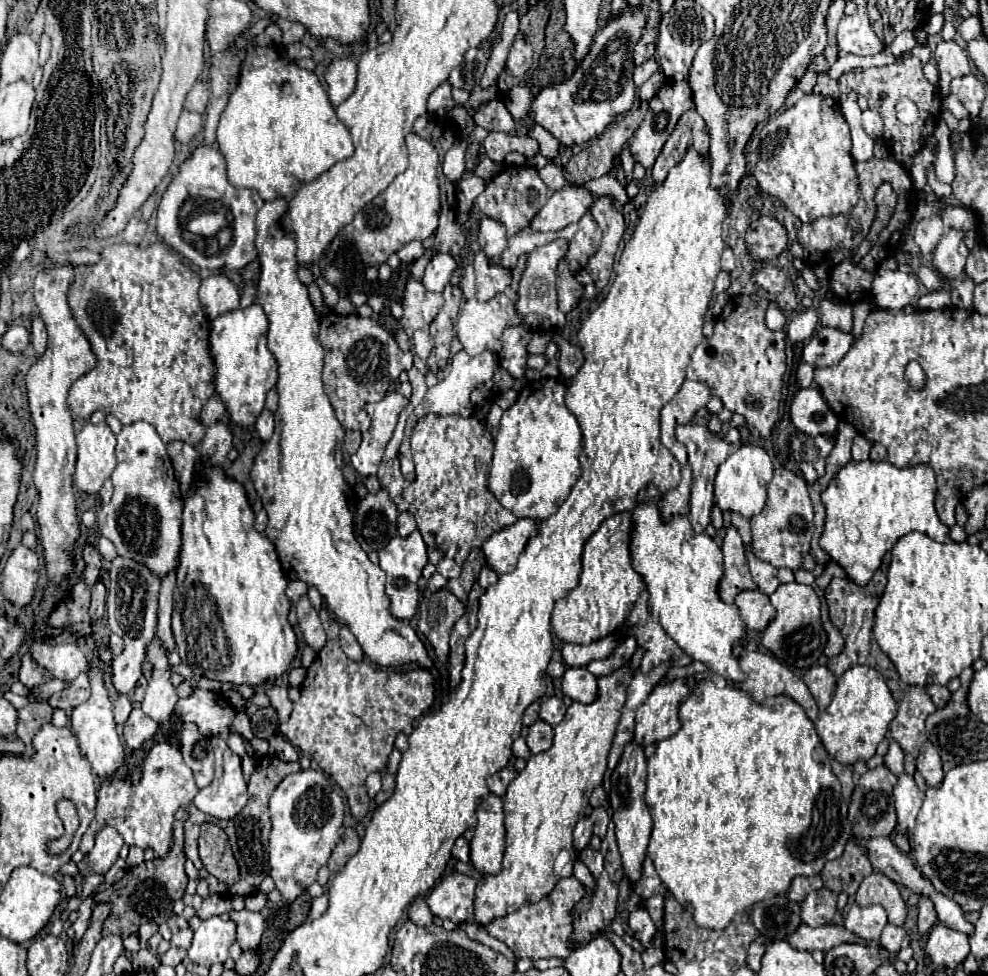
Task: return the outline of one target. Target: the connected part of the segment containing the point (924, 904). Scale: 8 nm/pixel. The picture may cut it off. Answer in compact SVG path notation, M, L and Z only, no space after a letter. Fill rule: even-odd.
M922 895L918 901L918 931L926 935L936 925L936 921L938 917L934 911L934 903L926 895Z

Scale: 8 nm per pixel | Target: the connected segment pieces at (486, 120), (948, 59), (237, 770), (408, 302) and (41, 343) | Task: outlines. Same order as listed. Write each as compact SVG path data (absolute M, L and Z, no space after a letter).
M488 101L480 107L476 107L472 117L474 117L474 123L478 127L484 127L488 131L508 133L514 129L514 119L502 101Z
M940 41L934 51L934 59L936 59L938 73L940 73L938 91L942 95L950 95L950 81L954 77L972 73L968 53L956 41Z
M212 737L210 739L212 745L214 745L214 753L216 753L216 775L214 775L214 781L208 785L208 787L198 787L198 793L194 797L193 802L188 807L182 807L180 809L186 809L189 816L189 808L192 805L196 805L202 813L208 813L212 817L218 817L218 819L232 819L236 813L242 811L242 807L246 805L248 801L248 793L246 793L246 779L242 775L242 767L240 767L240 757L236 753L232 753L226 745L226 739L224 737Z
M410 279L406 283L402 307L404 307L404 317L400 319L402 329L412 335L416 329L428 331L430 321L436 317L438 309L442 309L442 293L432 293L426 291L420 281Z
M34 317L34 319L32 319L30 337L32 337L32 347L34 347L36 355L42 355L42 353L46 351L48 335L46 335L46 327L44 327L44 323L42 323L42 319L40 319L40 317Z

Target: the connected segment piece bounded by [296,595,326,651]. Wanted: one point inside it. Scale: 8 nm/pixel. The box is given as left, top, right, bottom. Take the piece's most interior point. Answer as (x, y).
(312, 629)

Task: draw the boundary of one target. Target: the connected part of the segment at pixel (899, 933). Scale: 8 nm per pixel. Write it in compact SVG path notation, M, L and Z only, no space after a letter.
M886 925L880 937L880 945L884 949L888 949L892 955L896 955L902 947L910 945L910 937L902 927L894 927L894 925Z

